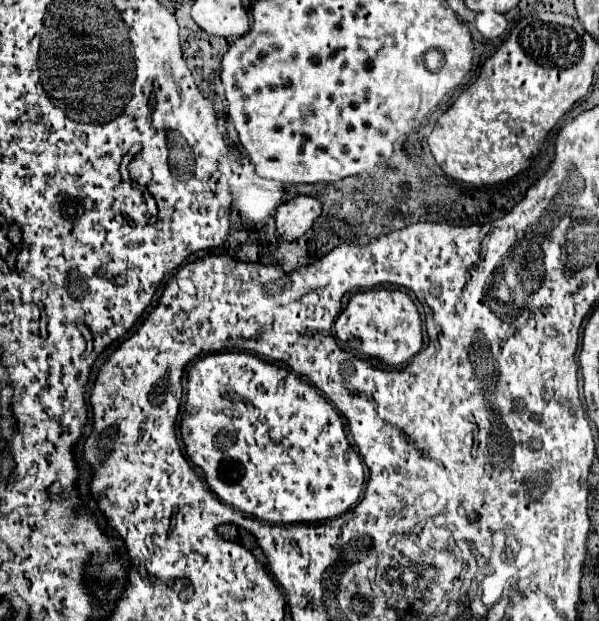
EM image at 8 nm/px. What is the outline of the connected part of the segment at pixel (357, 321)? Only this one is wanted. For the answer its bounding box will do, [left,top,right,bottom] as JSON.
[335,290,423,366]

